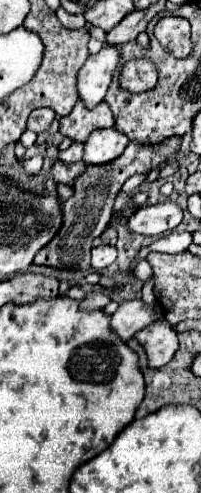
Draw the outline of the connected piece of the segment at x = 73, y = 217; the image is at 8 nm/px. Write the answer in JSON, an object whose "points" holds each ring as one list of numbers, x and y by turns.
{"points":[[168,139,166,143,158,143,158,147,142,147,142,143,128,143,126,151,114,159,114,163,106,163,102,167,90,167,86,165,84,173,78,175,74,181,74,197,62,203,62,227,58,235,38,251,36,263,38,265,52,265,52,267,64,267,64,269,90,269,90,249,92,241,100,237,100,233,108,227,112,217,112,203,124,185,126,179,132,175,146,175,160,165,168,163,172,155,178,153,182,145,180,139]]}

